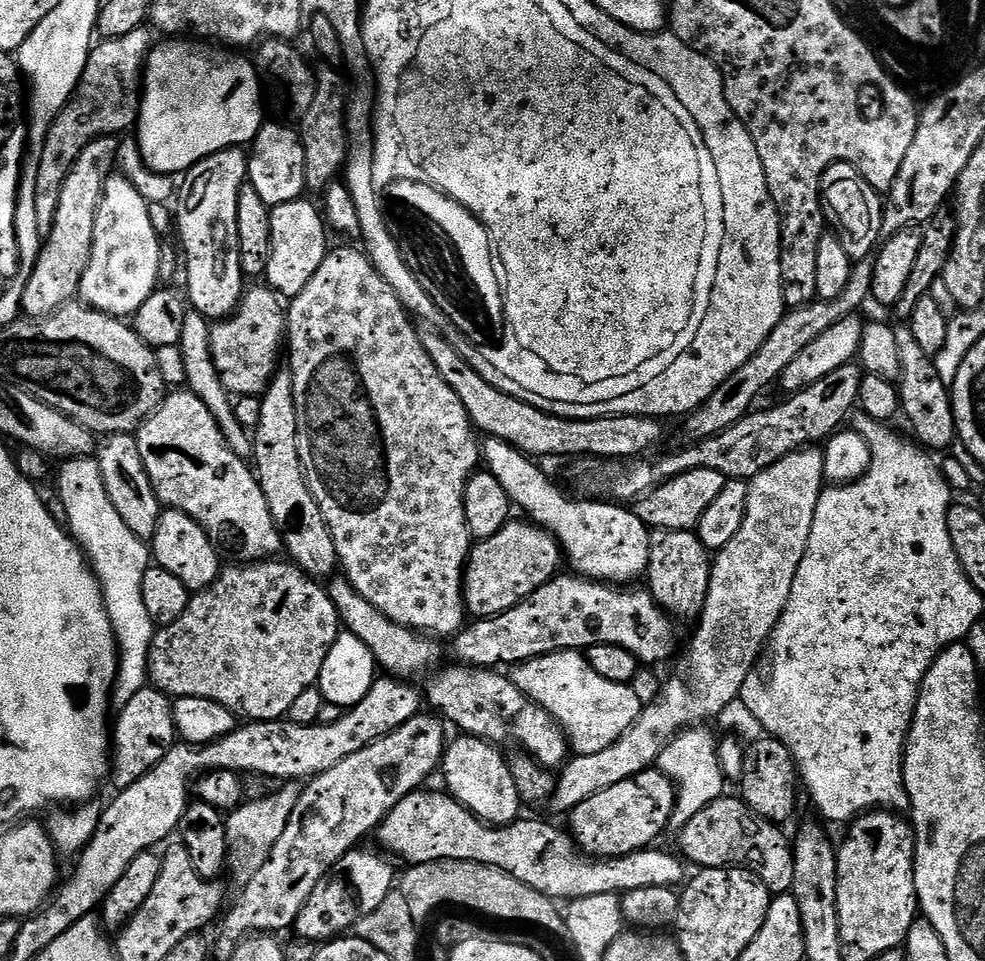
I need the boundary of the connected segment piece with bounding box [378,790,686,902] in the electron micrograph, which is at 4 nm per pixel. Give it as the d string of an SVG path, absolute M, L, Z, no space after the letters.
M417 790L402 798L378 827L379 847L385 853L401 856L405 865L435 860L478 862L506 870L506 874L518 878L518 882L526 882L526 886L557 902L571 902L610 892L623 894L647 888L675 889L685 883L685 861L679 855L659 852L659 847L643 848L640 852L615 858L585 856L565 829L563 832L544 820L519 818L512 824L496 827L480 820L447 791L426 791Z

